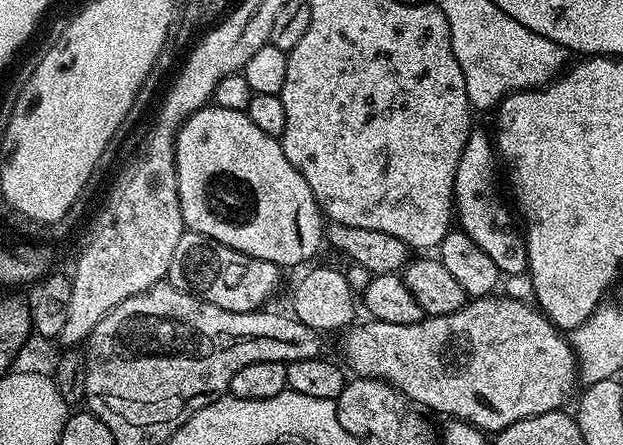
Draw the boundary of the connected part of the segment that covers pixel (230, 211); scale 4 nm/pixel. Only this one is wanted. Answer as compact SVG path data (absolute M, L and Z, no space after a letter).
M209 105L195 111L180 126L180 132L176 135L176 176L178 177L178 201L182 209L185 228L189 231L202 233L222 245L230 245L230 249L238 249L250 257L258 257L262 261L276 263L282 269L296 267L299 263L304 263L307 259L314 258L320 243L322 247L325 242L326 223L322 218L320 207L316 204L314 193L310 193L310 185L306 185L306 177L302 177L302 173L298 173L298 169L294 169L294 165L290 165L290 157L286 157L283 142L280 139L275 139L266 133L262 133L262 129L258 129L258 125L254 125L254 121L250 121L247 111L222 109L215 105Z

